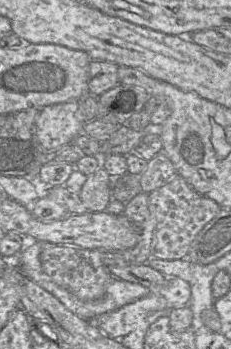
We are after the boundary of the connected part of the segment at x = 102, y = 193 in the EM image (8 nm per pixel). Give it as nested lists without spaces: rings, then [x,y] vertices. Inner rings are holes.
[[[102,165],[87,176],[79,197],[89,212],[106,211],[111,200],[112,180]]]

